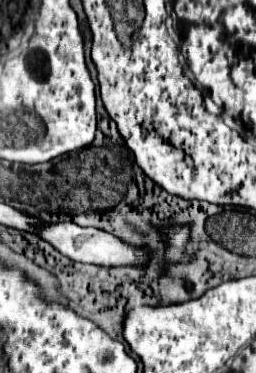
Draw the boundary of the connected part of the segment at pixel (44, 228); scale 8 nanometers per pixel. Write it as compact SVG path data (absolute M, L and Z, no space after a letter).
M39 222L35 224L35 234L41 236L45 242L49 242L53 248L57 248L61 254L75 262L85 262L85 264L97 264L97 266L139 266L147 260L145 252L133 246L127 246L125 242L117 240L113 234L99 230L99 228L83 228L73 222Z

